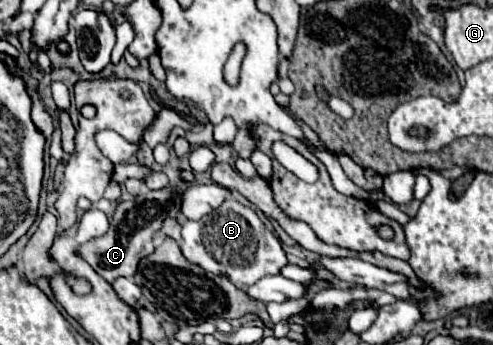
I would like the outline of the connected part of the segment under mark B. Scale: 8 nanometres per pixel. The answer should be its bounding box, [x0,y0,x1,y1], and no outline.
[183,198,289,284]

